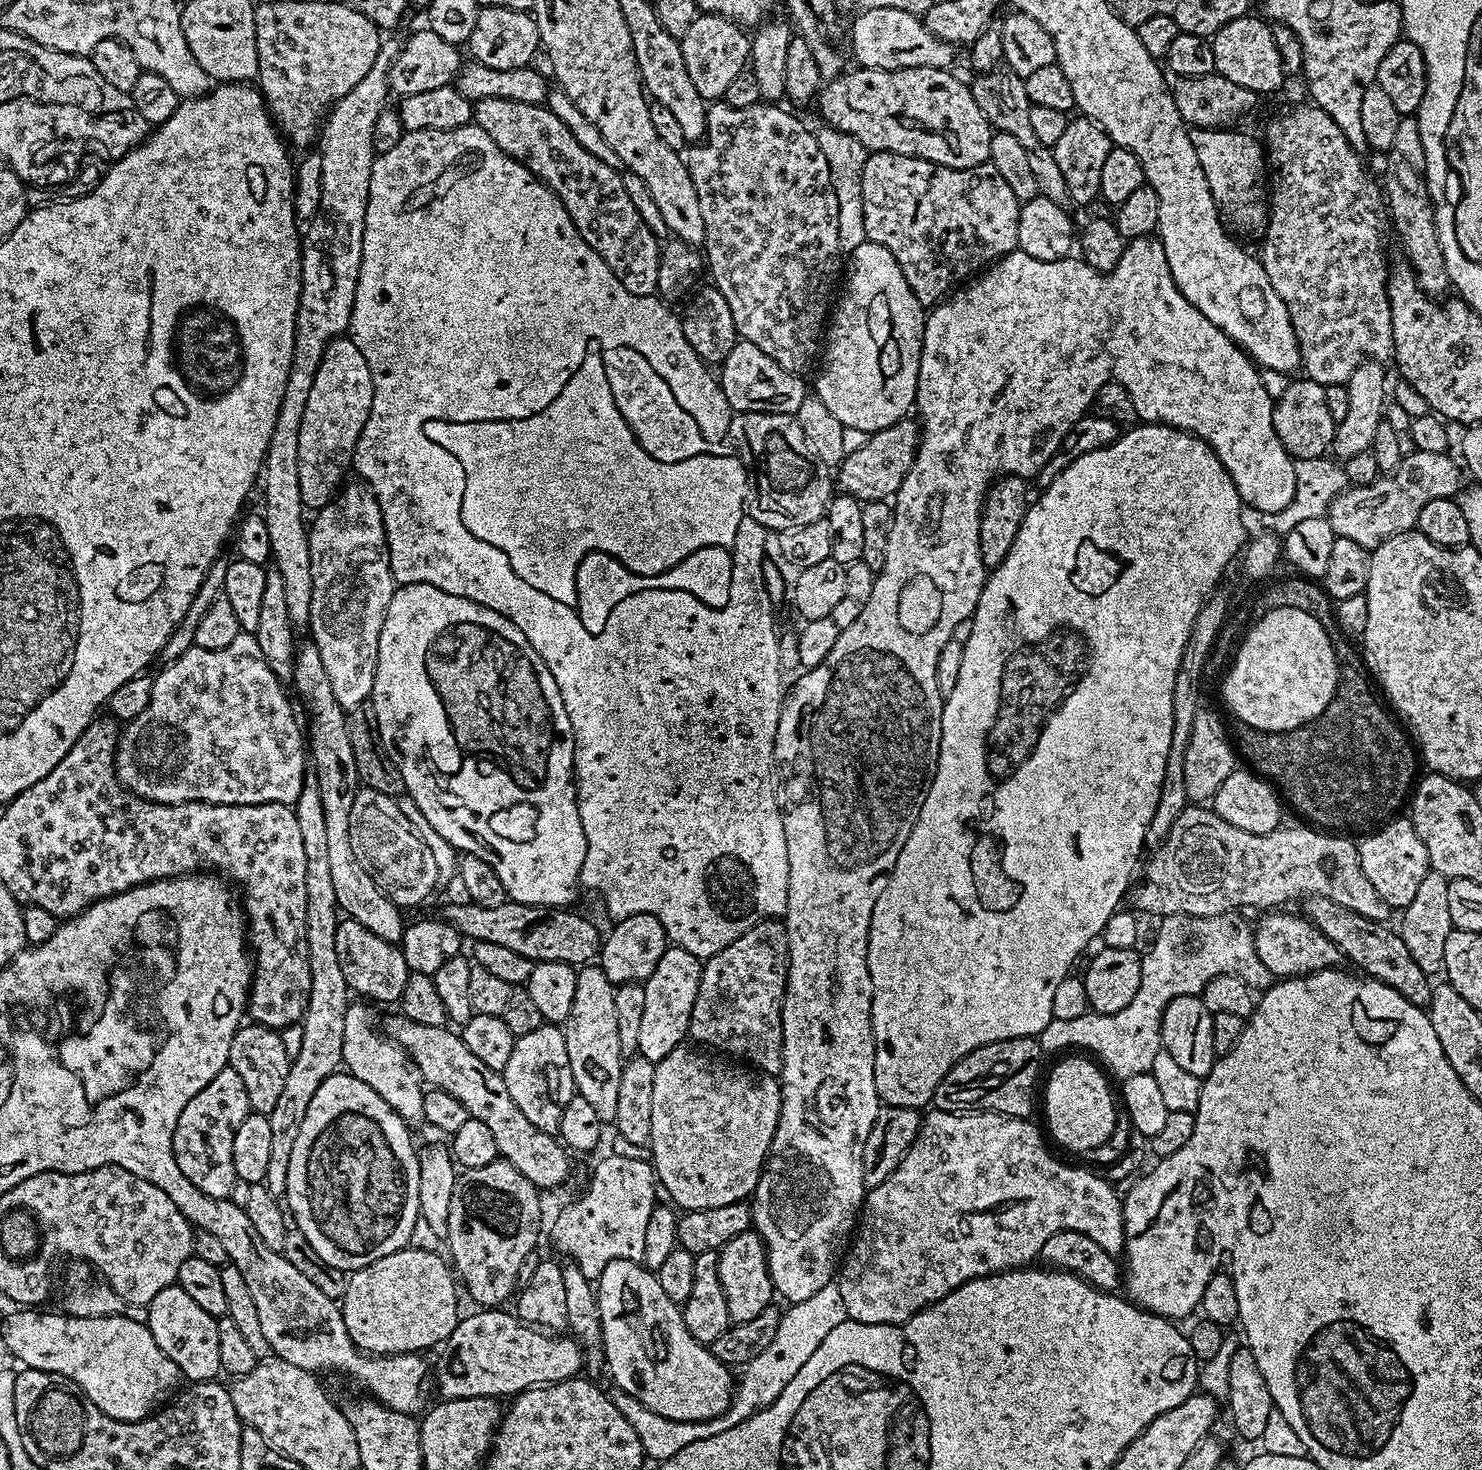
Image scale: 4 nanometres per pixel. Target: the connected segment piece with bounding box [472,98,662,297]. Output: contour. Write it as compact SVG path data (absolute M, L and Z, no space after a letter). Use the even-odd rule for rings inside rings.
M484 98L473 103L472 118L499 149L526 165L555 193L582 238L610 266L630 294L648 297L658 292L662 246L635 209L619 169L590 154L547 105Z

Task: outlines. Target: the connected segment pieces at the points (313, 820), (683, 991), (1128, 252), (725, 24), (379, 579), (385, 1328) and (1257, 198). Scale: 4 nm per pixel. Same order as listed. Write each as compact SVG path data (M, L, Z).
M305 771L302 794L298 794L294 811L302 834L302 847L306 853L306 942L310 962L310 998L306 1002L302 1026L302 1050L291 1057L286 1074L286 1087L278 1097L274 1110L266 1113L270 1122L271 1149L270 1163L266 1165L265 1184L278 1198L286 1190L286 1170L290 1168L290 1150L298 1130L302 1130L302 1118L310 1110L318 1086L326 1078L341 1071L344 1063L342 1042L346 1038L346 1014L350 1007L350 989L338 963L338 952L334 946L334 934L338 923L338 909L334 898L334 885L330 879L328 847L326 846L326 818L322 807L322 793L318 790L318 774Z
M670 946L658 958L654 974L643 981L646 1002L642 1013L642 1027L638 1033L639 1055L653 1062L670 1054L670 1050L681 1047L688 1036L690 1014L694 1010L694 998L698 998L698 982L702 967L701 957L690 954L690 950Z
M1155 235L1139 236L1138 238L1127 241L1124 246L1122 258L1118 259L1118 264L1109 272L1099 272L1081 258L1042 262L1038 258L1030 258L1030 254L1017 250L1015 252L1009 252L1007 256L995 261L991 267L981 271L971 283L964 287L961 287L955 294L949 295L943 302L935 305L935 307L927 313L924 321L924 341L922 342L922 350L920 351L918 390L916 391L916 402L914 405L915 411L917 413L920 411L920 416L918 415L918 423L922 429L920 449L916 452L914 466L906 474L902 486L896 491L894 497L894 526L890 526L890 538L886 542L886 562L882 566L882 570L876 574L874 590L870 594L870 599L864 604L861 604L860 613L858 614L858 618L854 618L853 624L846 626L846 630L842 630L842 634L838 634L838 642L834 642L834 650L830 650L830 654L826 654L826 658L821 664L809 668L803 674L800 674L804 676L797 678L796 685L792 688L792 693L790 693L789 696L787 693L787 695L783 697L780 706L778 726L776 727L776 745L772 751L774 776L776 779L774 787L776 790L776 801L780 803L780 817L782 818L782 826L784 827L784 833L786 834L786 854L788 855L788 861L790 862L788 910L786 913L786 927L788 929L788 977L786 978L784 1001L782 1002L782 1062L780 1063L780 1070L778 1073L780 1117L778 1118L778 1126L774 1130L772 1145L768 1148L768 1158L764 1162L764 1169L760 1171L756 1189L752 1191L750 1207L752 1210L752 1228L759 1234L760 1240L764 1243L764 1251L768 1254L768 1273L772 1279L773 1289L775 1289L779 1295L781 1292L786 1298L785 1301L794 1304L802 1302L806 1298L811 1298L817 1290L822 1290L822 1286L833 1283L834 1277L838 1272L838 1265L841 1263L842 1257L849 1247L850 1237L853 1235L854 1229L858 1223L858 1217L862 1211L862 1205L866 1195L864 1171L862 1170L862 1150L866 1146L866 1134L870 1134L870 1126L874 1122L878 1110L882 1107L882 1101L878 1094L878 1090L876 1089L876 1083L874 1082L874 1050L876 1049L876 1043L874 1042L874 1030L872 1029L872 983L870 982L870 970L868 969L868 935L870 934L870 922L872 921L872 915L874 914L874 906L878 902L882 890L888 885L887 875L892 871L894 862L898 862L898 854L902 854L902 846L906 846L906 838L910 838L910 830L914 830L914 822L918 822L918 814L922 810L922 802L926 802L926 794L930 794L930 786L936 777L936 767L938 766L938 758L940 757L940 739L942 738L942 710L944 709L945 702L945 697L941 696L940 691L938 690L938 678L936 677L936 671L938 670L938 654L942 650L942 646L946 642L952 640L954 626L958 626L958 622L969 619L972 613L976 611L976 604L980 601L980 595L984 589L986 569L982 562L982 554L980 553L980 519L982 518L982 510L984 509L984 499L986 498L989 488L991 488L994 481L1001 476L1035 478L1035 476L1042 470L1042 466L1046 466L1046 462L1050 462L1050 458L1053 454L1060 449L1062 442L1066 438L1066 434L1070 434L1070 426L1074 426L1074 422L1078 422L1078 418L1085 416L1089 409L1091 409L1088 407L1090 407L1091 404L1094 404L1094 401L1099 397L1100 387L1102 387L1103 384L1118 382L1130 394L1135 415L1139 417L1143 423L1169 424L1172 428L1181 428L1183 432L1189 432L1189 434L1196 436L1199 440L1205 440L1205 442L1211 446L1212 453L1216 455L1222 462L1224 469L1230 474L1230 478L1238 490L1241 501L1243 501L1247 507L1249 504L1254 511L1264 512L1263 514L1281 512L1282 510L1286 510L1286 506L1290 506L1290 502L1296 493L1296 479L1294 478L1294 466L1296 465L1296 460L1288 453L1288 451L1286 451L1286 449L1284 449L1282 442L1278 438L1278 434L1274 430L1274 418L1272 417L1274 398L1270 394L1266 394L1266 386L1262 386L1260 368L1254 363L1252 357L1249 356L1244 349L1238 347L1238 345L1222 330L1218 330L1211 326L1203 326L1204 328L1184 328L1184 312L1186 313L1184 297L1181 296L1176 283L1172 281L1170 266L1166 262L1166 250L1162 246L1162 242Z
M702 14L690 25L690 30L680 39L682 58L686 61L686 74L694 82L698 94L709 102L719 101L725 94L730 82L745 71L752 54L752 41L749 33L734 20L724 16Z
M363 482L345 483L336 497L325 507L315 513L316 521L311 521L308 528L310 542L310 578L312 579L312 597L310 598L310 618L308 624L312 628L311 643L318 646L318 654L322 654L322 666L326 666L326 674L330 674L330 687L334 689L334 698L345 710L361 707L371 697L376 667L378 666L378 634L382 634L382 618L386 618L386 606L390 606L390 598L394 591L392 579L392 556L388 553L386 530L382 522L382 510L376 501L376 495Z
M411 1246L386 1254L378 1262L358 1269L348 1276L344 1299L339 1305L342 1323L357 1348L373 1356L424 1354L427 1348L443 1345L458 1323L456 1314L457 1279L449 1261L439 1251L427 1252Z
M1197 128L1192 132L1194 150L1202 162L1206 182L1216 198L1221 217L1233 233L1263 233L1270 211L1270 188L1266 183L1266 149L1259 139L1224 128Z

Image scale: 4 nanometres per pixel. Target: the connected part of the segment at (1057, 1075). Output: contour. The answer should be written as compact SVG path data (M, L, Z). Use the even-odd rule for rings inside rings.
M1068 1054L1060 1059L1064 1058L1065 1060L1060 1060L1053 1066L1052 1073L1048 1076L1048 1085L1045 1088L1043 1085L1042 1088L1044 1116L1048 1119L1047 1135L1052 1135L1062 1147L1069 1148L1072 1152L1087 1154L1094 1150L1094 1146L1102 1146L1102 1142L1110 1138L1118 1104L1117 1101L1116 1104L1112 1101L1109 1077L1099 1063L1080 1054Z

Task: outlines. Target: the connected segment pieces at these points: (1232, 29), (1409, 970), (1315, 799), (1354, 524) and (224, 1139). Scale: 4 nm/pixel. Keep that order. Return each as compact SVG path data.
M1249 14L1234 18L1234 22L1226 22L1222 30L1212 35L1210 39L1214 50L1215 72L1222 78L1230 78L1230 82L1238 82L1238 86L1246 86L1246 90L1257 94L1276 92L1286 79L1284 63L1278 54L1273 25L1267 19L1257 16Z
M1321 896L1307 902L1309 903L1307 919L1315 924L1318 930L1322 930L1322 934L1326 934L1326 938L1330 938L1330 942L1334 942L1334 946L1338 946L1347 959L1349 956L1361 968L1359 971L1365 977L1398 990L1398 994L1402 994L1406 1002L1414 1002L1414 1006L1427 1009L1432 1002L1433 981L1428 981L1431 980L1429 973L1424 972L1422 966L1414 962L1414 958L1410 958L1410 950L1400 937L1399 931L1392 929L1391 932L1390 929L1384 928L1388 926L1370 922L1354 914L1354 910L1338 906Z
M1356 672L1350 673L1349 676L1347 673L1341 679L1340 687L1336 689L1336 696L1330 706L1326 706L1326 710L1318 719L1300 728L1289 732L1263 732L1257 728L1240 726L1237 727L1237 732L1234 732L1234 744L1243 763L1245 760L1248 763L1245 765L1251 771L1271 782L1277 793L1286 801L1287 807L1289 804L1298 815L1305 816L1309 825L1319 826L1324 830L1364 827L1367 829L1387 821L1395 813L1392 811L1403 800L1405 803L1418 776L1418 752L1409 733L1393 719L1383 703L1380 705L1376 701L1377 693L1368 689L1369 681L1365 680Z
M1409 451L1396 472L1381 475L1369 484L1345 487L1328 505L1326 515L1330 526L1337 536L1350 538L1350 542L1358 542L1369 550L1394 534L1411 532L1418 522L1419 512L1427 503L1434 502L1434 498L1455 497L1461 491L1462 468L1457 461L1456 464L1444 452Z
M227 1067L202 1090L198 1090L198 1094L194 1094L190 1102L186 1102L186 1110L178 1114L178 1122L172 1134L172 1153L178 1164L178 1170L182 1170L182 1174L186 1174L186 1178L190 1178L190 1182L194 1182L198 1190L202 1190L202 1194L219 1200L231 1197L237 1181L234 1170L234 1134L238 1126L242 1126L249 1111L246 1086L242 1086L242 1078L238 1078L238 1074L234 1074L234 1070Z

